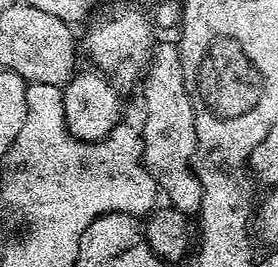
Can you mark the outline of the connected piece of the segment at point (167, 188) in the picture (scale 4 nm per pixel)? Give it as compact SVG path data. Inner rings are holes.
M176 41L160 42L150 51L142 81L145 118L139 129L144 140L143 164L155 180L158 191L169 200L168 205L183 215L192 216L200 211L202 204L202 184L192 166L197 151L194 106L183 80L180 45Z

